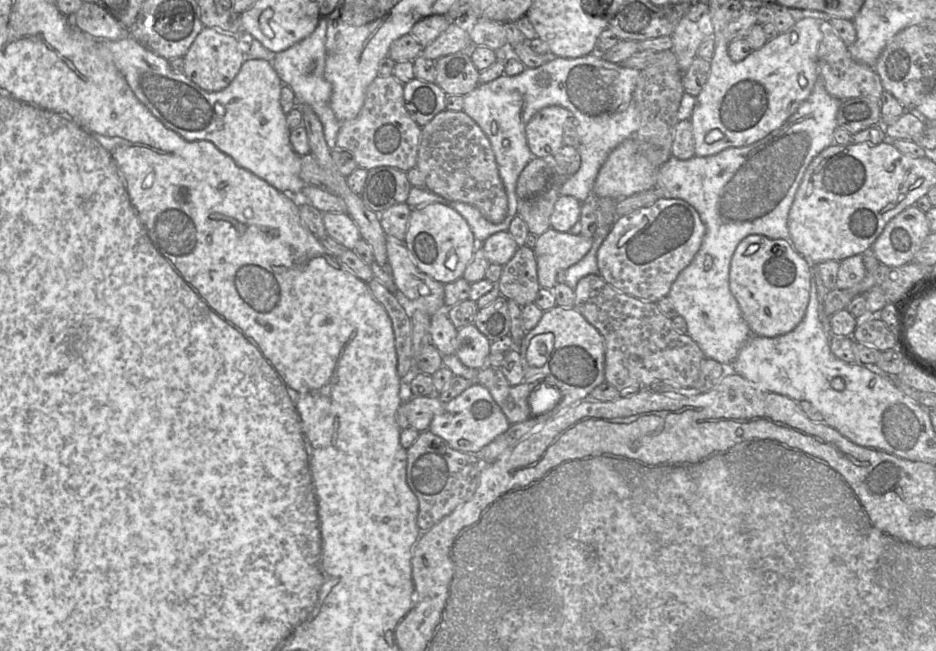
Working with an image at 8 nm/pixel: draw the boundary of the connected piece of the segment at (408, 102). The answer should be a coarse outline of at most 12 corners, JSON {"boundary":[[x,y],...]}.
{"boundary":[[414,77],[405,107],[420,127],[446,109],[444,90]]}

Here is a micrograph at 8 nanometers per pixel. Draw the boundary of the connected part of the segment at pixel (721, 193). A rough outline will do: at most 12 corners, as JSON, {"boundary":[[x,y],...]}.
{"boundary":[[819,77],[777,130],[657,171],[705,235],[667,295],[706,358],[752,337],[730,291],[747,236],[789,239],[840,100]]}

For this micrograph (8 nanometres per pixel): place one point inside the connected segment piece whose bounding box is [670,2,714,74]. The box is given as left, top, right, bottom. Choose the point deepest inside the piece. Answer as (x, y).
(695, 26)

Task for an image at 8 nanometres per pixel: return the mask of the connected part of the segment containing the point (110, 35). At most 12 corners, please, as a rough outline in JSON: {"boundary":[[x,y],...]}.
{"boundary":[[84,2],[72,22],[95,39],[128,34],[112,14]]}

